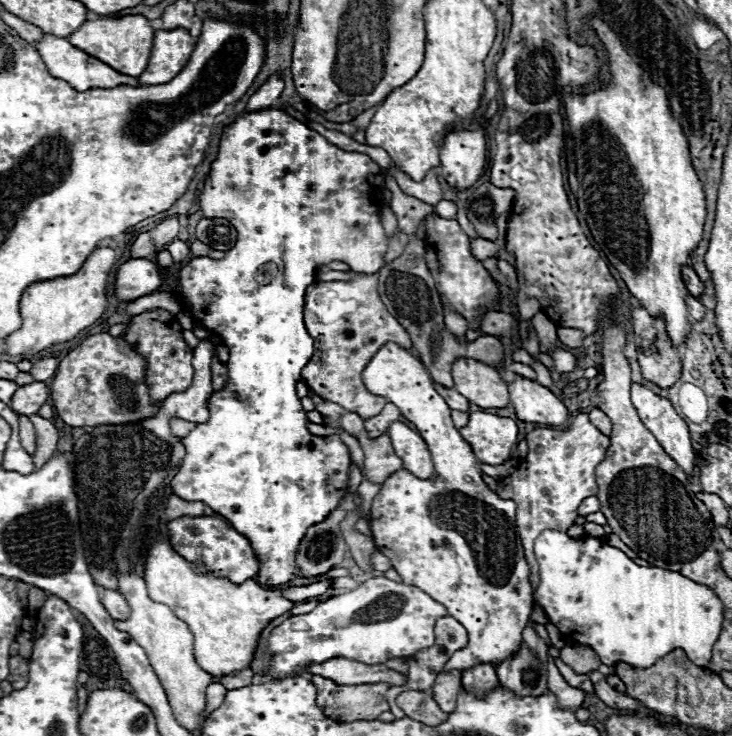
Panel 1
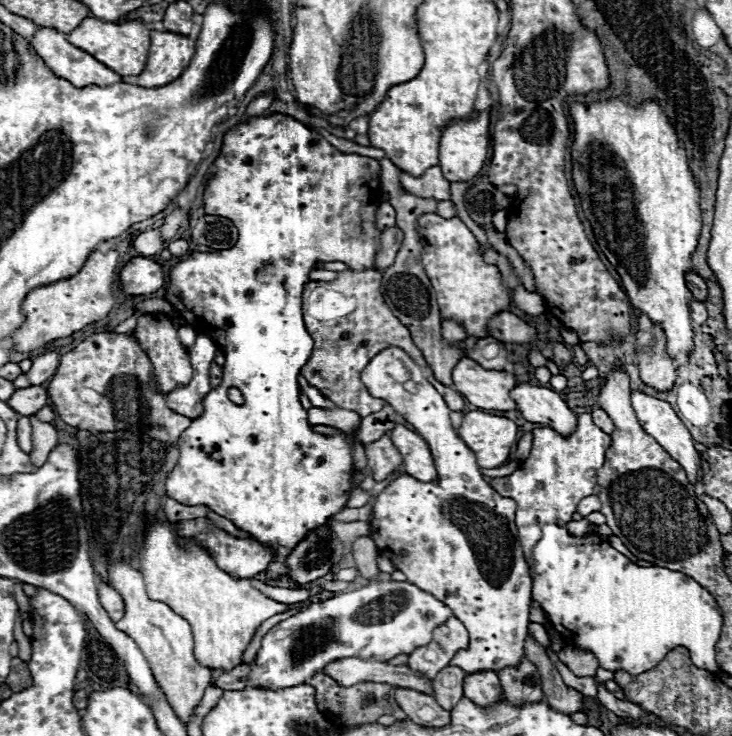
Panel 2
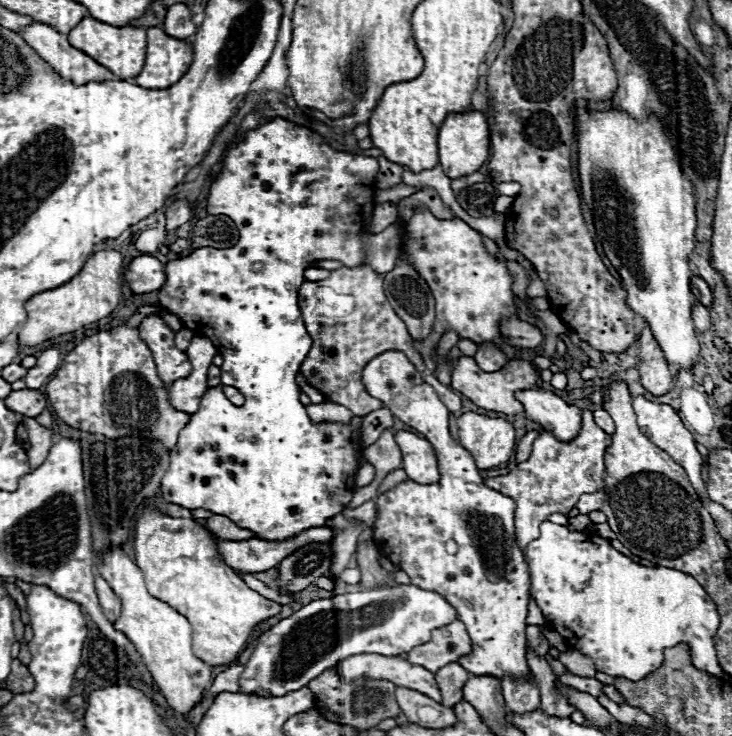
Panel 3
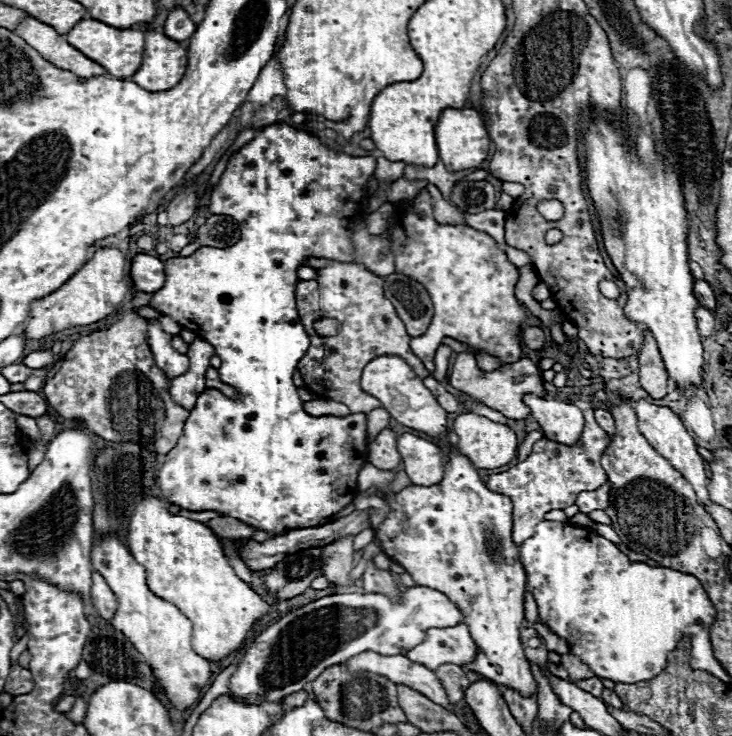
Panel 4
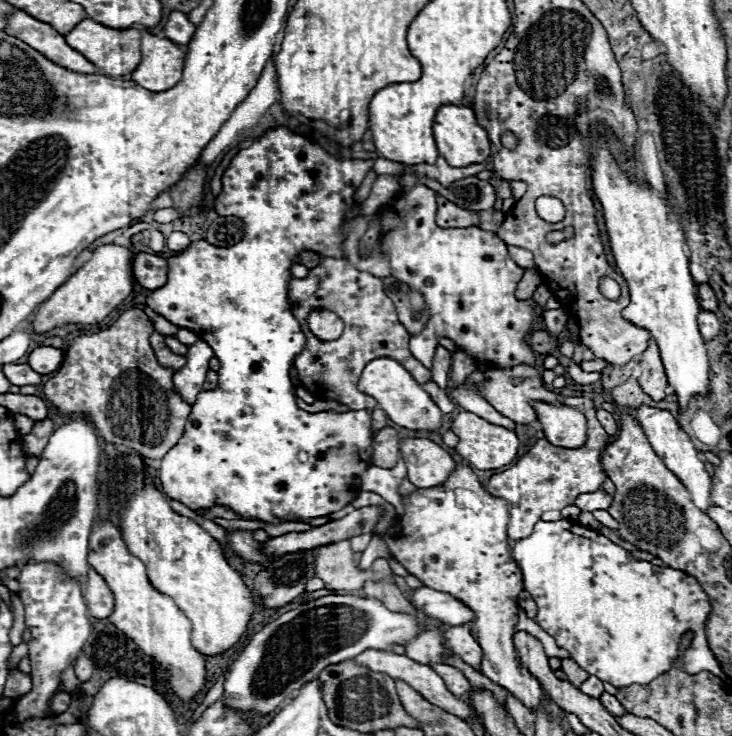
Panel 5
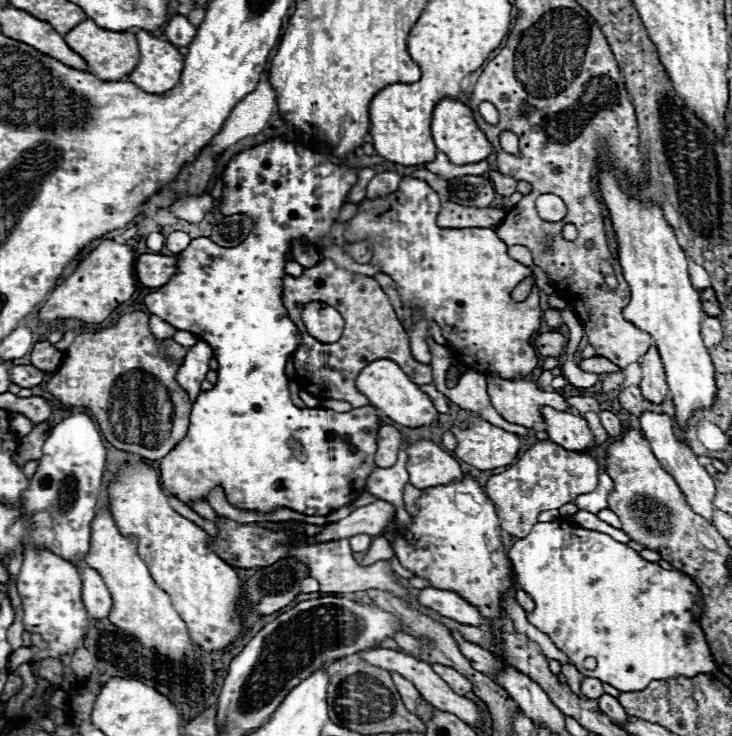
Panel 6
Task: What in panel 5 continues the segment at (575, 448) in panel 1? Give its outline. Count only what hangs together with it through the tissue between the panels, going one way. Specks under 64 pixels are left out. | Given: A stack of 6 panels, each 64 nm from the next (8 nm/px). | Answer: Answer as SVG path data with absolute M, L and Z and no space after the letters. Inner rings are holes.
M588 410L588 440L580 448L560 448L550 444L546 438L538 440L530 452L526 452L510 470L494 474L486 484L486 490L492 496L500 496L510 506L510 524L508 536L510 540L522 540L532 534L534 524L546 510L562 510L570 506L576 496L584 492L596 492L600 484L606 480L606 474L600 466L600 452L608 444L610 436L604 432L600 422L596 420L596 410Z

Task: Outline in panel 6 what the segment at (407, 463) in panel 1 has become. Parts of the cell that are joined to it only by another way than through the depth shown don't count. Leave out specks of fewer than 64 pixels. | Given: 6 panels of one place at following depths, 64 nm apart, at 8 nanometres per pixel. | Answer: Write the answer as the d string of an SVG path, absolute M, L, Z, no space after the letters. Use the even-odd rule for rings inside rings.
M430 440L410 442L406 454L410 484L414 484L420 490L450 484L452 480L462 478L460 464Z

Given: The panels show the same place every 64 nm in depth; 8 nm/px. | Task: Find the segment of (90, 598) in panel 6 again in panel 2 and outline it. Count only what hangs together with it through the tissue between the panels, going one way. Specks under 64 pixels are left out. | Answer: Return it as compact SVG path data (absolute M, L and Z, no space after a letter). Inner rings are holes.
M98 582L98 596L100 596L102 606L110 614L110 618L114 622L118 622L124 616L124 600L122 600L122 596L112 586L108 586L104 582Z

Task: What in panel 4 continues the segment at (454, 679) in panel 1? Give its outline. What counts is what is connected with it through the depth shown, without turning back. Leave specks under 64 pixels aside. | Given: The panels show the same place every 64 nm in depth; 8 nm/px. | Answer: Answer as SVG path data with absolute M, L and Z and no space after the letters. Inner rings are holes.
M442 664L440 668L436 668L436 676L442 682L448 700L452 704L458 704L464 698L464 688L468 688L468 684L470 684L470 680L466 678L466 672L462 670L462 666Z

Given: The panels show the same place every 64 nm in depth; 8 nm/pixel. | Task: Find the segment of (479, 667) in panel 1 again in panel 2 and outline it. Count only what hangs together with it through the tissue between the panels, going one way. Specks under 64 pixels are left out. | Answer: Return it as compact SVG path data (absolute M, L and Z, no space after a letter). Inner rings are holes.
M480 670L468 674L464 678L464 696L480 706L494 704L502 696L498 674L492 670Z

